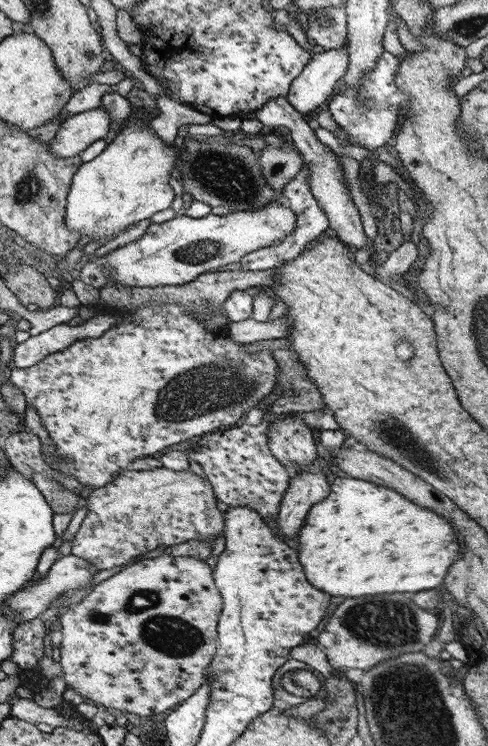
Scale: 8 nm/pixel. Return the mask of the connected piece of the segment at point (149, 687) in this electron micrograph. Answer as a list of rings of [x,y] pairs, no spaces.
[[[162,554],[151,559],[139,560],[132,566],[125,567],[118,573],[100,582],[94,590],[88,594],[82,602],[73,605],[66,614],[60,616],[60,628],[63,634],[60,644],[60,666],[62,666],[62,676],[67,688],[74,690],[80,698],[91,700],[91,703],[102,708],[116,708],[127,713],[138,716],[150,716],[160,714],[164,711],[173,710],[190,698],[203,684],[204,671],[210,665],[218,648],[217,624],[222,610],[222,597],[214,582],[213,563],[209,560],[200,560],[194,556],[170,556]]]

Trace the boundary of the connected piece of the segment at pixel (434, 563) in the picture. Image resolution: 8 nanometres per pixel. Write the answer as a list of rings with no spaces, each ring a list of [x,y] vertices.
[[[339,473],[332,474],[330,480],[330,494],[310,508],[298,536],[298,556],[312,586],[328,592],[328,596],[342,599],[394,592],[411,595],[442,587],[448,567],[456,562],[460,553],[450,522],[374,482]]]

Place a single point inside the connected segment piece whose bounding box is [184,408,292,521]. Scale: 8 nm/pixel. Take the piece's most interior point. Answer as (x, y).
(238, 462)

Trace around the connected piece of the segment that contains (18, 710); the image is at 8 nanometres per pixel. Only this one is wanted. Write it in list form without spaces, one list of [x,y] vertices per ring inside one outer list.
[[[16,692],[8,697],[8,703],[12,703],[11,715],[20,720],[26,720],[30,724],[36,725],[40,722],[49,724],[52,728],[66,728],[68,726],[68,719],[64,719],[56,708],[45,708],[39,706],[30,698],[22,698],[22,696],[16,696]]]

